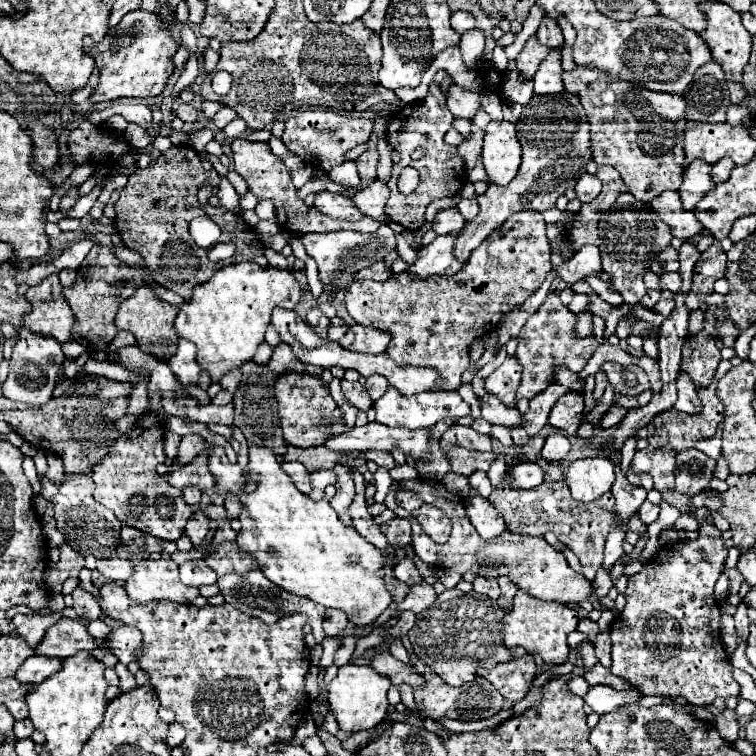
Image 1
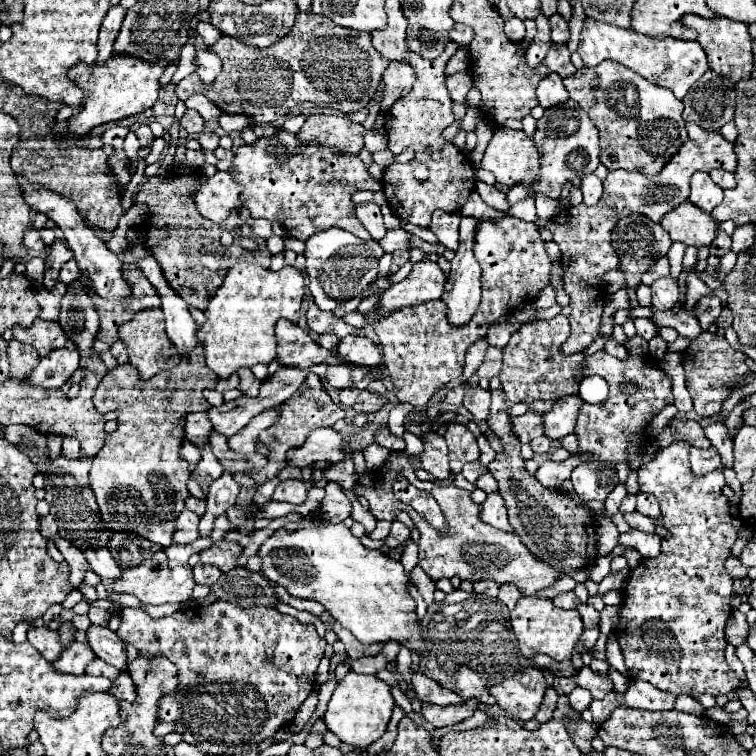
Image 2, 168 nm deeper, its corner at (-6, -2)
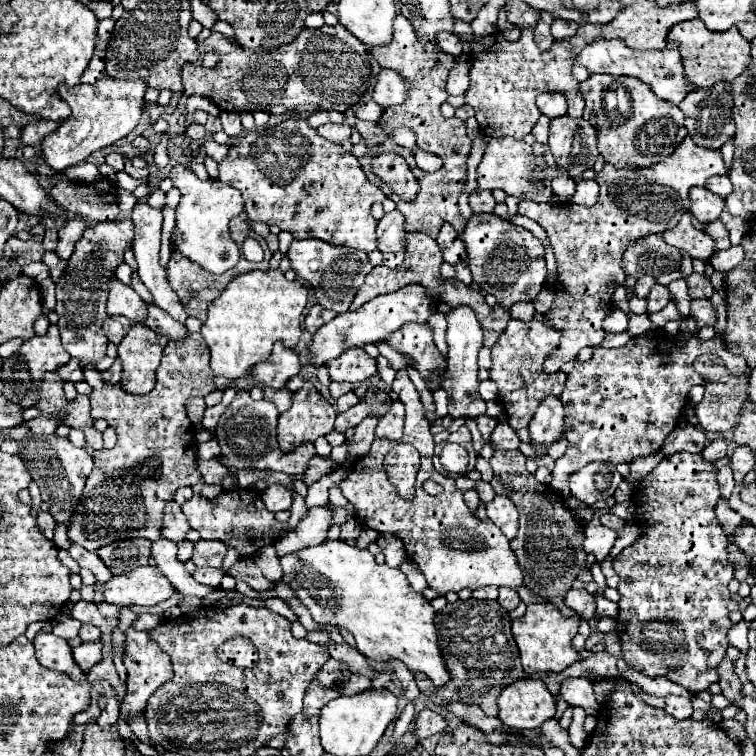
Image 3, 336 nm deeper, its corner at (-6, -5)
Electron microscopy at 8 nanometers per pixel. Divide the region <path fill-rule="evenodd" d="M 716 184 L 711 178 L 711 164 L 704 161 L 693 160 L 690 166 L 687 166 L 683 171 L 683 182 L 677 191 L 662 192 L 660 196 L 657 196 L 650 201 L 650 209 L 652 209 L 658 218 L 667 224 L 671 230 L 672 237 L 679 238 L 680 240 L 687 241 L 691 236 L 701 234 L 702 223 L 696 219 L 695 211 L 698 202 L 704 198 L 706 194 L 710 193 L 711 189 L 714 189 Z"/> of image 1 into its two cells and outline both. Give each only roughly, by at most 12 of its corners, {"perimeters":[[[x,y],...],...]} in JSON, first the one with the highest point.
{"perimeters":[[[693,160],[683,171],[684,209],[697,204],[716,184],[711,164]],[[677,191],[662,192],[650,209],[687,241],[705,230]]]}

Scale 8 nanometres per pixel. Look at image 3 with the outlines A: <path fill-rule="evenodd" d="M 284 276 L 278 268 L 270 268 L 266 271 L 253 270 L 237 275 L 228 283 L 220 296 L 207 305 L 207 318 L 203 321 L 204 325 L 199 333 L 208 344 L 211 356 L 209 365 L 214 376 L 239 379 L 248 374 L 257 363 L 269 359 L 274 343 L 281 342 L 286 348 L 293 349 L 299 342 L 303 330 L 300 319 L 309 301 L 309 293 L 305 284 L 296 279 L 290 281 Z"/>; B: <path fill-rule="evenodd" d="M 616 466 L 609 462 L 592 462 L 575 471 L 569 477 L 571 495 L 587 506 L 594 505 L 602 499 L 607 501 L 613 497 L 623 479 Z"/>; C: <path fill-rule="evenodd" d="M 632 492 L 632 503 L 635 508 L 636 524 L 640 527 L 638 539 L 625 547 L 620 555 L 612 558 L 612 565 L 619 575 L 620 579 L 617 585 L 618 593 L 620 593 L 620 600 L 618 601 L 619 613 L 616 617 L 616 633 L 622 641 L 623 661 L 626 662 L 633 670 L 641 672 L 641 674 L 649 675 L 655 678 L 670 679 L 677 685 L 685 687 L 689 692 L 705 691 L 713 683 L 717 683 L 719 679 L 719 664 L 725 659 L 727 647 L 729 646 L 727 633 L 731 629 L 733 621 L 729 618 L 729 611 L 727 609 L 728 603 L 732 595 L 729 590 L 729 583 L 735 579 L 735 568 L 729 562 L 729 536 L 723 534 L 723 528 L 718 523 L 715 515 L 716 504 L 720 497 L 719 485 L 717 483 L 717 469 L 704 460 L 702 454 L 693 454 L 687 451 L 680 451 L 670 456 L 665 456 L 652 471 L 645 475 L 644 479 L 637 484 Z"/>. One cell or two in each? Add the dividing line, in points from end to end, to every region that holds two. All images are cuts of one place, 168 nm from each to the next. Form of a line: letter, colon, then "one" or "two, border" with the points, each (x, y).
A: one
B: one
C: one

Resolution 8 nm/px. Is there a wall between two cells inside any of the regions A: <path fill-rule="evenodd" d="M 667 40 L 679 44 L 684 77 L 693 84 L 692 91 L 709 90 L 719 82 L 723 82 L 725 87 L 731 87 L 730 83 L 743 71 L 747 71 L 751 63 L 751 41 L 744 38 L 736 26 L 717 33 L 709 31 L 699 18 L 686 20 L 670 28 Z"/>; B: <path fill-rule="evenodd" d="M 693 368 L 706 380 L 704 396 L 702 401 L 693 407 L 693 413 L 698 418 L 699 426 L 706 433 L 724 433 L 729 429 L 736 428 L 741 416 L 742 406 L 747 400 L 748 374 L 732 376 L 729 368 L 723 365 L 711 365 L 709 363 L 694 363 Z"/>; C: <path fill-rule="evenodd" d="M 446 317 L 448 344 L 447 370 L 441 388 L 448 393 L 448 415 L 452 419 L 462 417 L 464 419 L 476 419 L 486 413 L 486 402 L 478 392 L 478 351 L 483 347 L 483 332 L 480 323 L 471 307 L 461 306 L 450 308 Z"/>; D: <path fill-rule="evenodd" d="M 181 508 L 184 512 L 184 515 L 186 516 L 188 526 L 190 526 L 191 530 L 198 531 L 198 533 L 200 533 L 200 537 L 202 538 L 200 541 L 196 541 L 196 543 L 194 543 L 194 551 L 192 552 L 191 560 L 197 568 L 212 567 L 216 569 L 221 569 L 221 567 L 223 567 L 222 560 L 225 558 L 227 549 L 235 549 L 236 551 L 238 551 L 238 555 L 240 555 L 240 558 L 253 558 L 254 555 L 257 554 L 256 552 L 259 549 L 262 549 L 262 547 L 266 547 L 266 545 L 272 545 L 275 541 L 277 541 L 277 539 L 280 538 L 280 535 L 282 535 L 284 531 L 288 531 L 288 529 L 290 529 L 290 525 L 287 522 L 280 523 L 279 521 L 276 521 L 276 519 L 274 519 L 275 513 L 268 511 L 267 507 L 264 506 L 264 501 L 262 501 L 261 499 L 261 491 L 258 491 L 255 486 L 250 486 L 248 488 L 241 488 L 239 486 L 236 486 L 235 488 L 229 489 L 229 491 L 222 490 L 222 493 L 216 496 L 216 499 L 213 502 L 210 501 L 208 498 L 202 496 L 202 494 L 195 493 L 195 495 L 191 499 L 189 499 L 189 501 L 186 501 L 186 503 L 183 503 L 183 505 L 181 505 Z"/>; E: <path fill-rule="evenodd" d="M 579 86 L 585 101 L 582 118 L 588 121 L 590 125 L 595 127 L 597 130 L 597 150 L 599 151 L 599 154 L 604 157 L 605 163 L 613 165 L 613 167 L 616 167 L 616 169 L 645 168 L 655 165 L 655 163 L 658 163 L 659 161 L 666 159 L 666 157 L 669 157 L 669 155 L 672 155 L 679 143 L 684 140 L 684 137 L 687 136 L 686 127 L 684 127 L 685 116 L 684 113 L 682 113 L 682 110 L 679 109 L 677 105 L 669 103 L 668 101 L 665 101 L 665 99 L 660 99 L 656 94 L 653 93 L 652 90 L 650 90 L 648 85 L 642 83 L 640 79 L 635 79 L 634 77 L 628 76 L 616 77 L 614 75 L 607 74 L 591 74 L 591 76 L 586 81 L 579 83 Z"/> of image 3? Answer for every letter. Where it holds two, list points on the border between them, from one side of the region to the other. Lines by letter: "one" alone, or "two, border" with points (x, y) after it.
A: one
B: one
C: one
D: two, border (201, 540), (220, 540), (227, 548)
E: one

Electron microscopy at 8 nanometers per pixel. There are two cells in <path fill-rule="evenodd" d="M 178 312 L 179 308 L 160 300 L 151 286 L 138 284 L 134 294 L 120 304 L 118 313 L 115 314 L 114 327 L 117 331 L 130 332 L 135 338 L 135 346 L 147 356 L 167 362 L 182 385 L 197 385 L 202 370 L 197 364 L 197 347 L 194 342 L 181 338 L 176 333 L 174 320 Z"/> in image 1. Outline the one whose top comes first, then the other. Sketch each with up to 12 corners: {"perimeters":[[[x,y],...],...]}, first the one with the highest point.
{"perimeters":[[[138,284],[115,314],[147,356],[167,362],[177,351],[179,308]],[[178,337],[167,364],[182,385],[197,385],[202,369],[194,342]]]}

